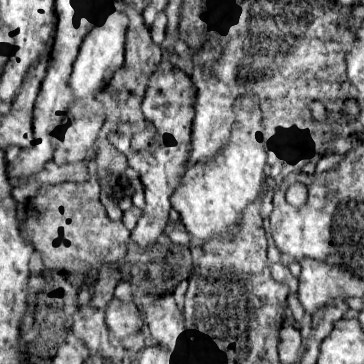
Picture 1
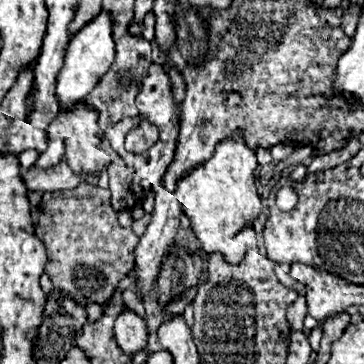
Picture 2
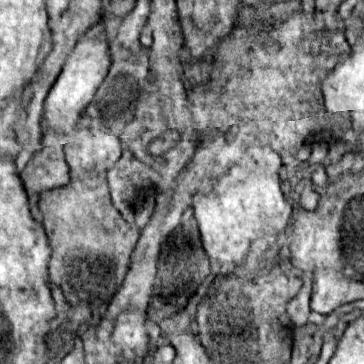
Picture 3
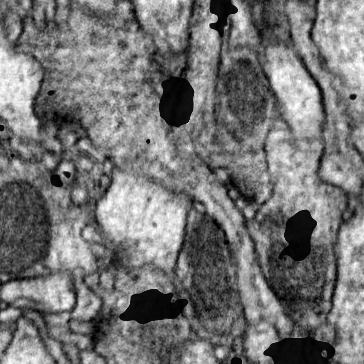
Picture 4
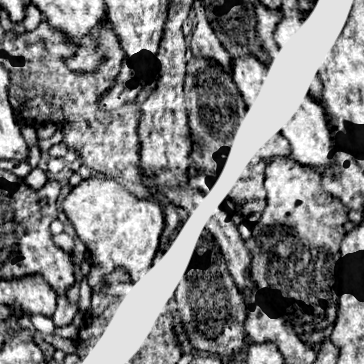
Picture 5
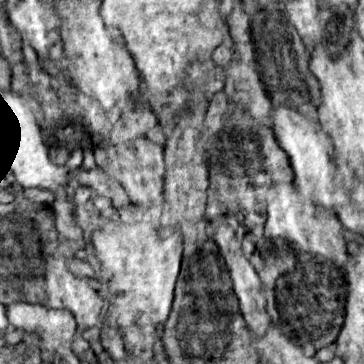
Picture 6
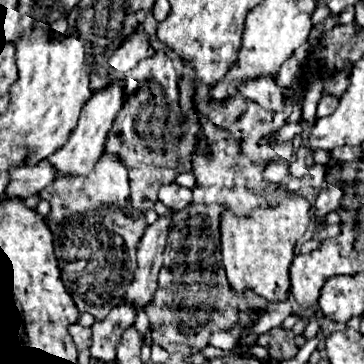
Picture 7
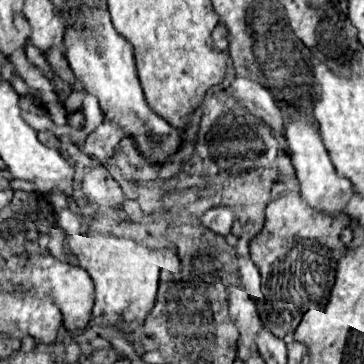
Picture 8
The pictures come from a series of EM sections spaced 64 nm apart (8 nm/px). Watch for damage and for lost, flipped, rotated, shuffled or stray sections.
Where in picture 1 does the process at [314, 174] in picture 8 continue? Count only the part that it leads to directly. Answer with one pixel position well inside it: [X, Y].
[102, 51]

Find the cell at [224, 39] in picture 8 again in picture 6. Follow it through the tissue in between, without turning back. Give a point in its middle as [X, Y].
[220, 57]

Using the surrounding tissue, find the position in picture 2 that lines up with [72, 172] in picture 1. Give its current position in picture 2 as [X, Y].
[86, 176]

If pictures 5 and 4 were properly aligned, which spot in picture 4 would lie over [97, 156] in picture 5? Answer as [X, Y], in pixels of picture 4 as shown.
[130, 157]

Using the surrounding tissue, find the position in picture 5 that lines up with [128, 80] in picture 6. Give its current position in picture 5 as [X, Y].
[110, 60]

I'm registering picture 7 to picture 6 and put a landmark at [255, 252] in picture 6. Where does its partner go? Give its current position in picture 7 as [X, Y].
[142, 216]

